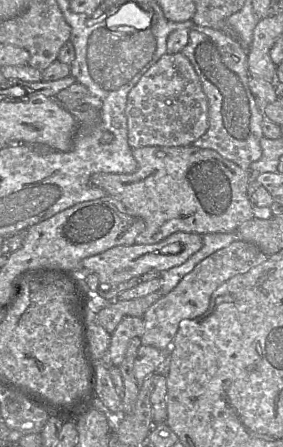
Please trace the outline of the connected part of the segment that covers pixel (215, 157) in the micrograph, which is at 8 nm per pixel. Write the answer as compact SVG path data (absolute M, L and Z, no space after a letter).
M143 146L132 149L138 169L131 174L95 173L90 177L91 186L103 189L107 195L118 199L133 215L142 218L146 224L143 232L135 238L135 244L155 244L177 232L237 233L244 222L253 218L247 188L252 179L251 171L245 171L237 164L223 158L212 149L189 146Z

